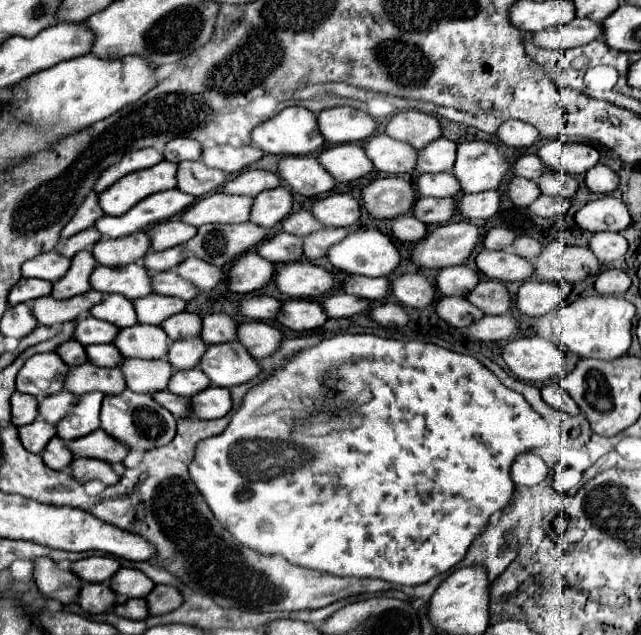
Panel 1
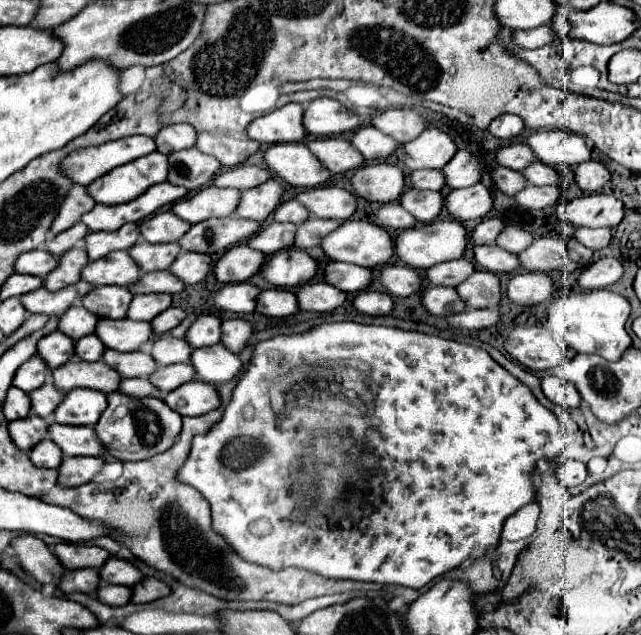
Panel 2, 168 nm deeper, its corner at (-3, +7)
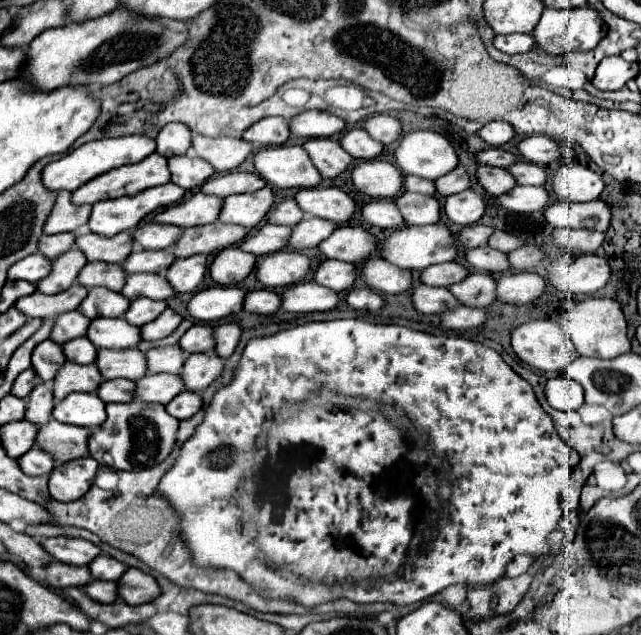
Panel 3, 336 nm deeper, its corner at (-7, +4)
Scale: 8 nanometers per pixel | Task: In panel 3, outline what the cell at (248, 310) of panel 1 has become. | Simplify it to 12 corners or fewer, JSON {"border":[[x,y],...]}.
{"border":[[214,286],[188,302],[198,322],[214,322],[240,312],[244,288]]}

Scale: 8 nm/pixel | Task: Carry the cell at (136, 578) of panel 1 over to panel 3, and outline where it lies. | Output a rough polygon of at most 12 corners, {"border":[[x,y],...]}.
{"border":[[110,556],[90,562],[92,578],[116,582],[128,566]]}

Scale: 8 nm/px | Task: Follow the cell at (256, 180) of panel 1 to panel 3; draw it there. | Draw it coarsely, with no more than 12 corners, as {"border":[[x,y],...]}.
{"border":[[228,172],[202,184],[220,198],[256,192],[266,182],[258,174]]}

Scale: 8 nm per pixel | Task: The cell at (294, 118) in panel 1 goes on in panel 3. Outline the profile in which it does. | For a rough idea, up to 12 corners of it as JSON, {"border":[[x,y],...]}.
{"border":[[280,116],[262,118],[242,138],[258,146],[280,146],[290,124]]}

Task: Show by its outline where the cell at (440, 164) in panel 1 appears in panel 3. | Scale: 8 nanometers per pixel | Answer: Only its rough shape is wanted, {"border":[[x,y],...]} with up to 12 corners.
{"border":[[432,130],[402,136],[394,158],[404,174],[430,180],[458,164]]}

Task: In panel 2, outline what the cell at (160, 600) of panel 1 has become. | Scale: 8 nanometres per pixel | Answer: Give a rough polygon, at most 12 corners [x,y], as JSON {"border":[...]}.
{"border":[[156,577],[132,587],[132,603],[150,603],[170,593]]}

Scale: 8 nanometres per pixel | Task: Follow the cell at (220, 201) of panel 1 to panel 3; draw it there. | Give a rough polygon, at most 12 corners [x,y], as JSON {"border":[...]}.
{"border":[[196,192],[164,208],[162,224],[200,226],[218,220],[222,198]]}

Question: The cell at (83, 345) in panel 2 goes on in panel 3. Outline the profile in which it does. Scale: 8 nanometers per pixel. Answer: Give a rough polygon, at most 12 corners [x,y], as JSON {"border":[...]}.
{"border":[[86,336],[66,342],[66,358],[76,364],[92,364],[98,354]]}

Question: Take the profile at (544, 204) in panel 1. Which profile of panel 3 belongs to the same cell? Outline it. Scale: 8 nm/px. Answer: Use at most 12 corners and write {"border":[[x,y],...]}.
{"border":[[514,186],[498,198],[500,206],[518,214],[548,206],[546,188]]}

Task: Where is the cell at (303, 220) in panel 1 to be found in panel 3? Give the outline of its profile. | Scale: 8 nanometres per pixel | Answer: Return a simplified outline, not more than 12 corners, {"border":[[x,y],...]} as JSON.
{"border":[[284,200],[268,212],[274,224],[294,226],[304,218],[304,212]]}

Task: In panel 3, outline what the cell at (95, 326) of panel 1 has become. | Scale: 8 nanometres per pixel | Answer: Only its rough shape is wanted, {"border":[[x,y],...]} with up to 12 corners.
{"border":[[80,310],[56,318],[50,340],[66,344],[86,336],[90,320]]}

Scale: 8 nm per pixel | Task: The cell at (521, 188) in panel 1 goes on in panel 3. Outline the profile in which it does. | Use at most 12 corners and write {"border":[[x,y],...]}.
{"border":[[478,166],[478,182],[492,196],[516,186],[504,168]]}

